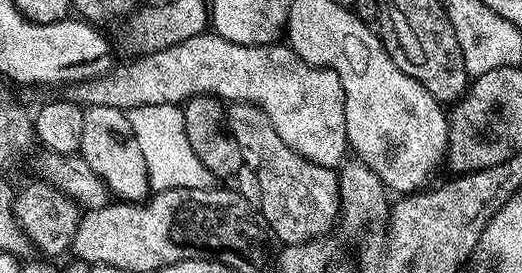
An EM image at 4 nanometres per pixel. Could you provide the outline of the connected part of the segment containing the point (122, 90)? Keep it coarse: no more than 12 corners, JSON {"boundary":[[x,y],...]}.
{"boundary":[[211,29],[73,83],[85,108],[261,107],[290,149],[349,154],[338,73]]}

